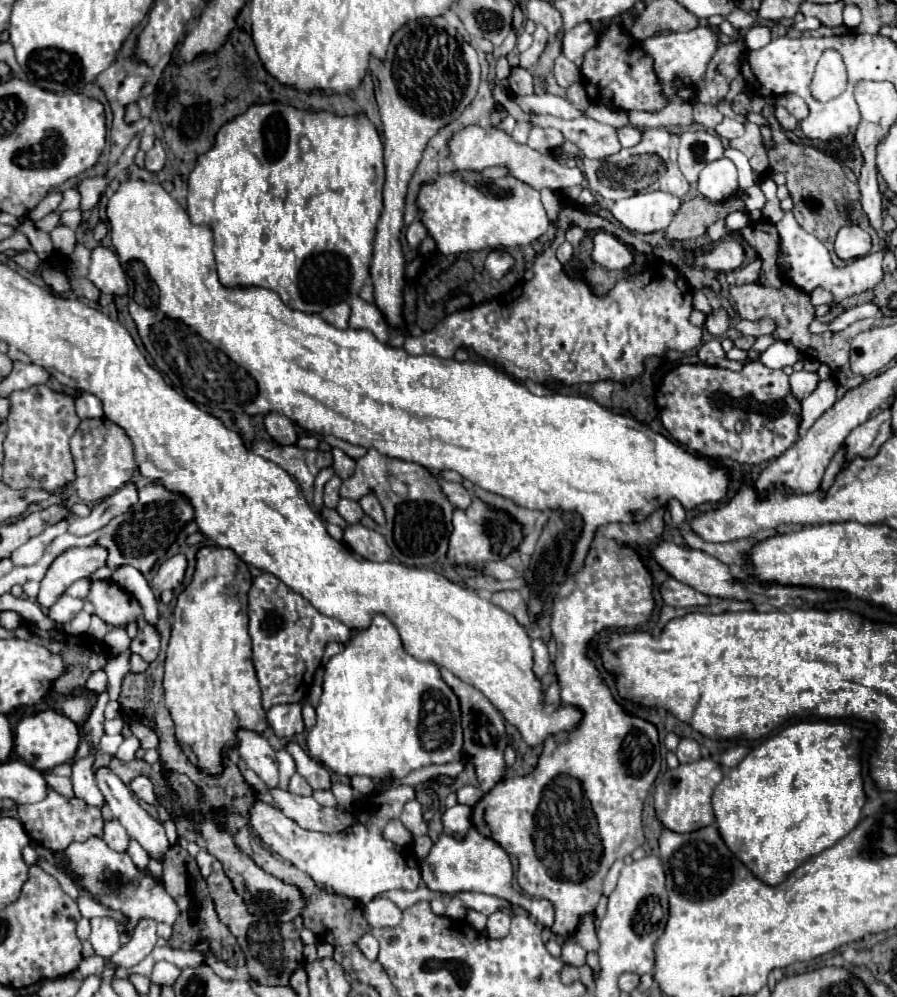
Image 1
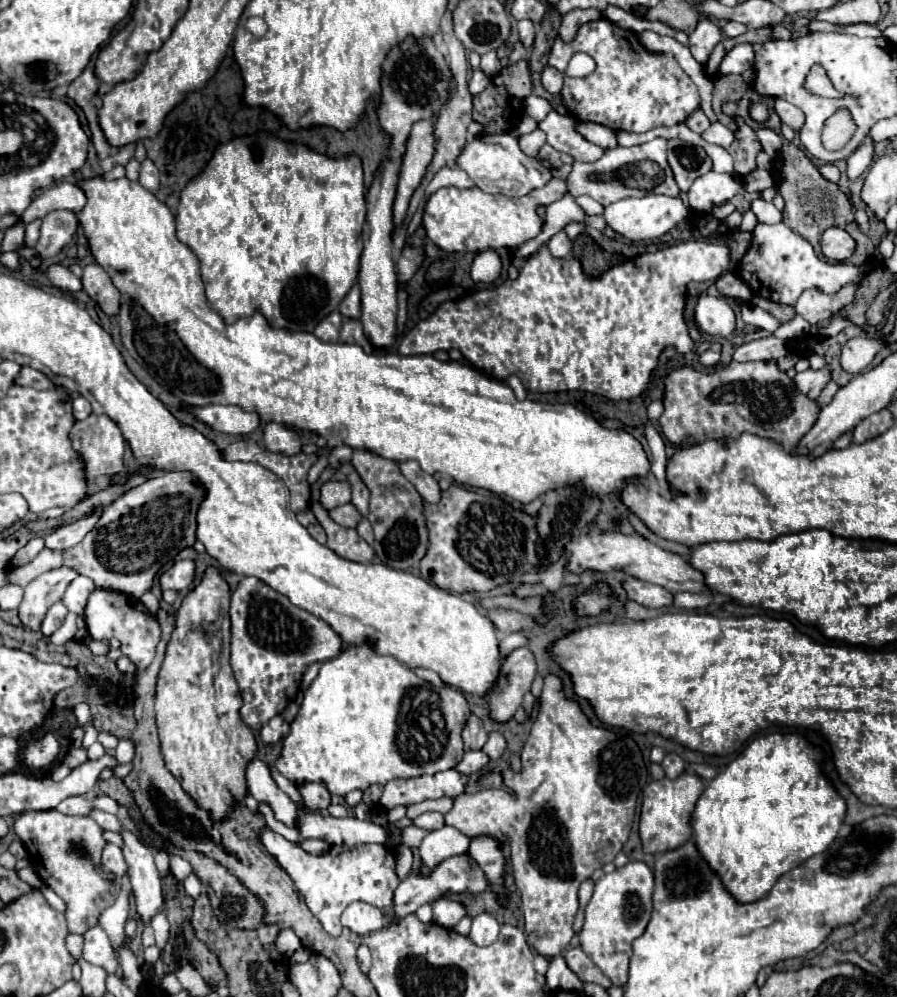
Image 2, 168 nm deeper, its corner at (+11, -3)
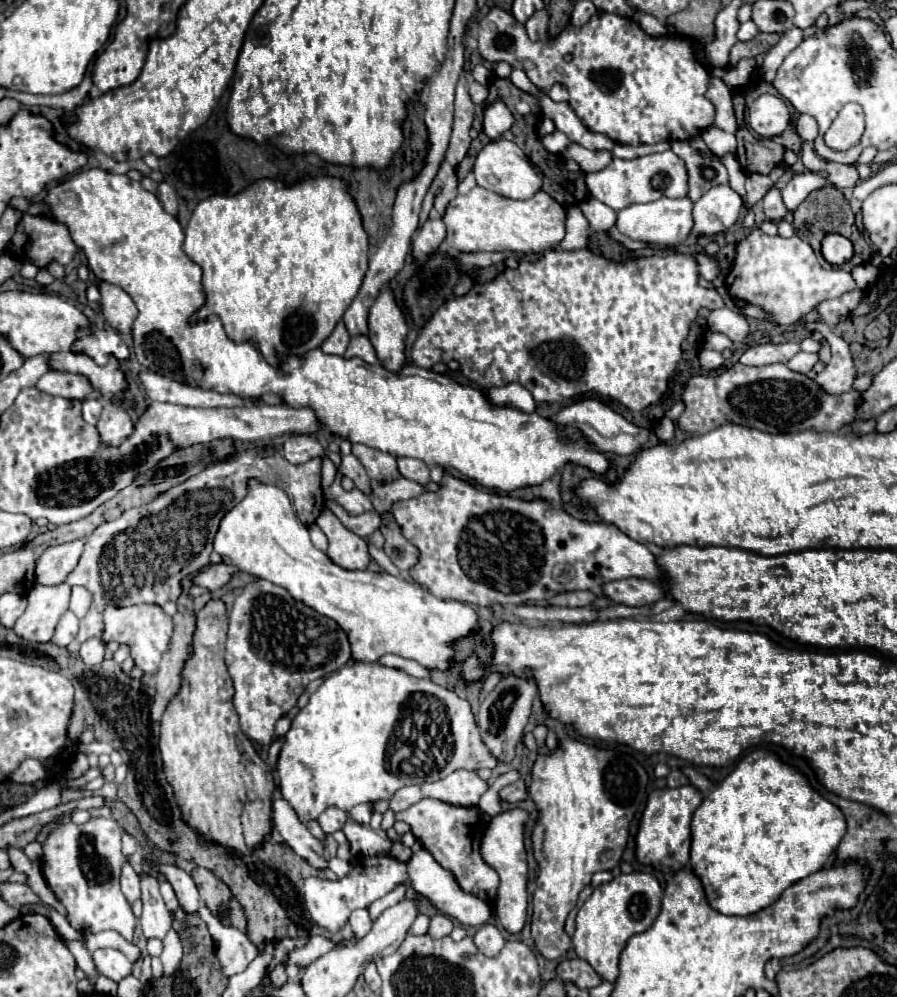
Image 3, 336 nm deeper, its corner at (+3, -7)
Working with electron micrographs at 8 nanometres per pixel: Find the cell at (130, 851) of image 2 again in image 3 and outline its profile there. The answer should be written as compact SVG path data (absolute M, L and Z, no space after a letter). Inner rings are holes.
M143 875L141 879L141 901L143 901L143 913L141 913L141 929L147 939L157 937L163 939L167 931L171 929L171 915L163 903L163 897L159 893L159 883L151 875Z

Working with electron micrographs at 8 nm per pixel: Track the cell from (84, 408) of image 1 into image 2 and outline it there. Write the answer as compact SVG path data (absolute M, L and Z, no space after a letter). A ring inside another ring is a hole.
M75 397L73 399L73 417L75 419L87 419L91 415L91 403L85 397Z

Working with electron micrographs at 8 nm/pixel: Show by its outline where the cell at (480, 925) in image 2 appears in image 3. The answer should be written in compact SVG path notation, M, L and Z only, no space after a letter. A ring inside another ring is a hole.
M493 923L481 925L479 931L475 933L473 941L475 941L477 949L479 949L483 955L487 955L487 957L495 957L495 955L503 949L503 945L505 945L505 939L503 939L501 931L499 931Z

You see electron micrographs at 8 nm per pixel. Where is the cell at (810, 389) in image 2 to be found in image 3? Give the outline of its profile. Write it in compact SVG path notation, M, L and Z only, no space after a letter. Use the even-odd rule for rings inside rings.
M825 325L825 337L827 337L827 343L831 347L835 347L835 353L831 357L831 361L827 363L825 371L821 371L817 375L817 383L831 395L841 395L845 391L849 391L853 387L853 381L857 377L857 367L853 363L853 357L851 357L851 351L849 351L849 345L837 337L831 327Z

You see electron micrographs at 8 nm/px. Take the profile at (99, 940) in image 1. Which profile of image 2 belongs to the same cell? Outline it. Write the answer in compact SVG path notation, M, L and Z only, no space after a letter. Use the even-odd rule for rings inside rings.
M95 925L83 933L83 939L85 939L83 959L93 965L103 967L107 973L115 973L117 959L115 959L115 953L113 953L107 933L99 925Z

